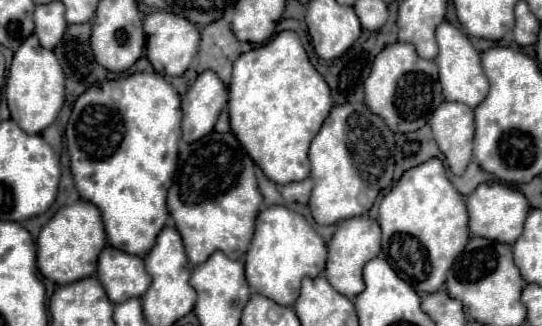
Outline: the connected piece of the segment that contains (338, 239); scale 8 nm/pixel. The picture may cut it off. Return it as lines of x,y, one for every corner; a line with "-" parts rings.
355,216
355,218
347,218
347,220
339,222
333,238
327,244
325,278
337,292
343,292
343,296
353,300
365,288
363,276
361,276
363,266
371,258
375,258
379,254
379,250
381,250
381,228
379,228
377,220
371,220
369,216

